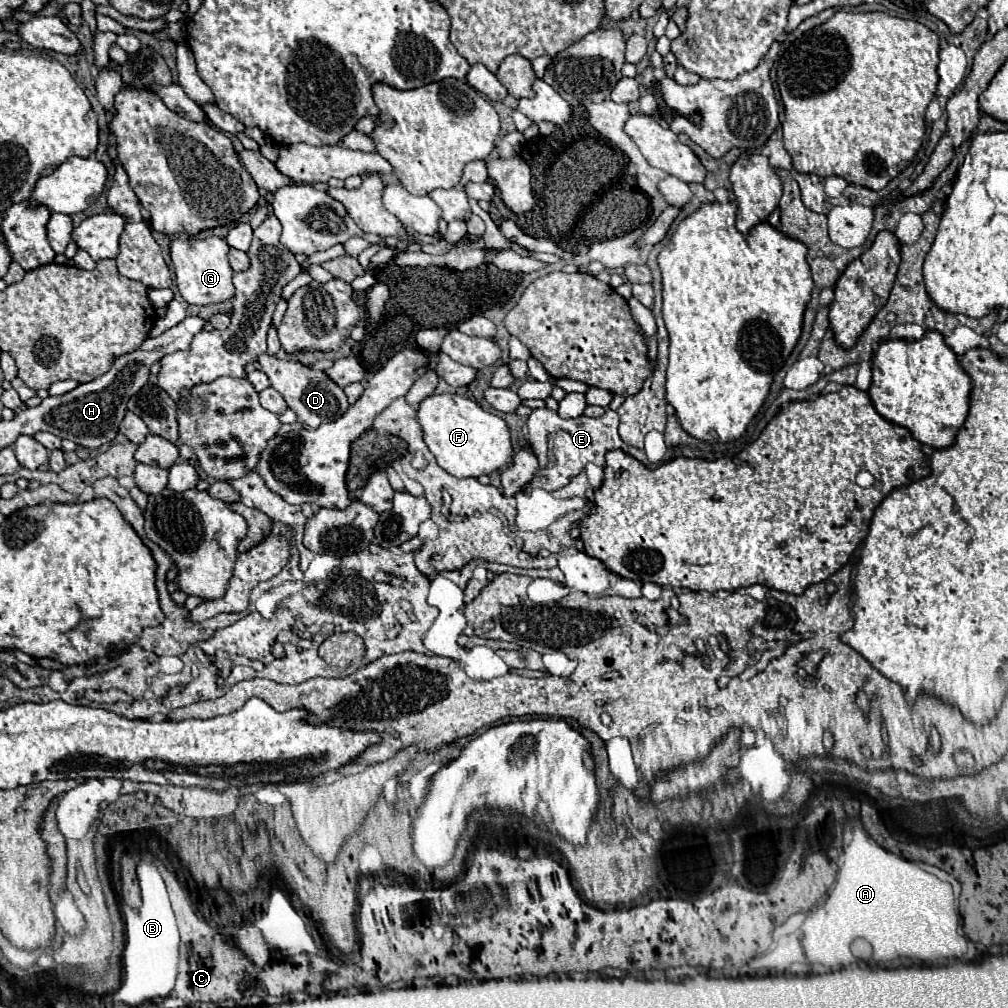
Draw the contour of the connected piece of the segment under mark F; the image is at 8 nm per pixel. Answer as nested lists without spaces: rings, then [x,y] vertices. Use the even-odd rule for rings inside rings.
[[[441,393],[429,395],[419,403],[417,421],[423,429],[423,441],[435,455],[437,463],[455,477],[489,475],[495,469],[511,465],[511,439],[501,417],[483,411],[469,397]]]

